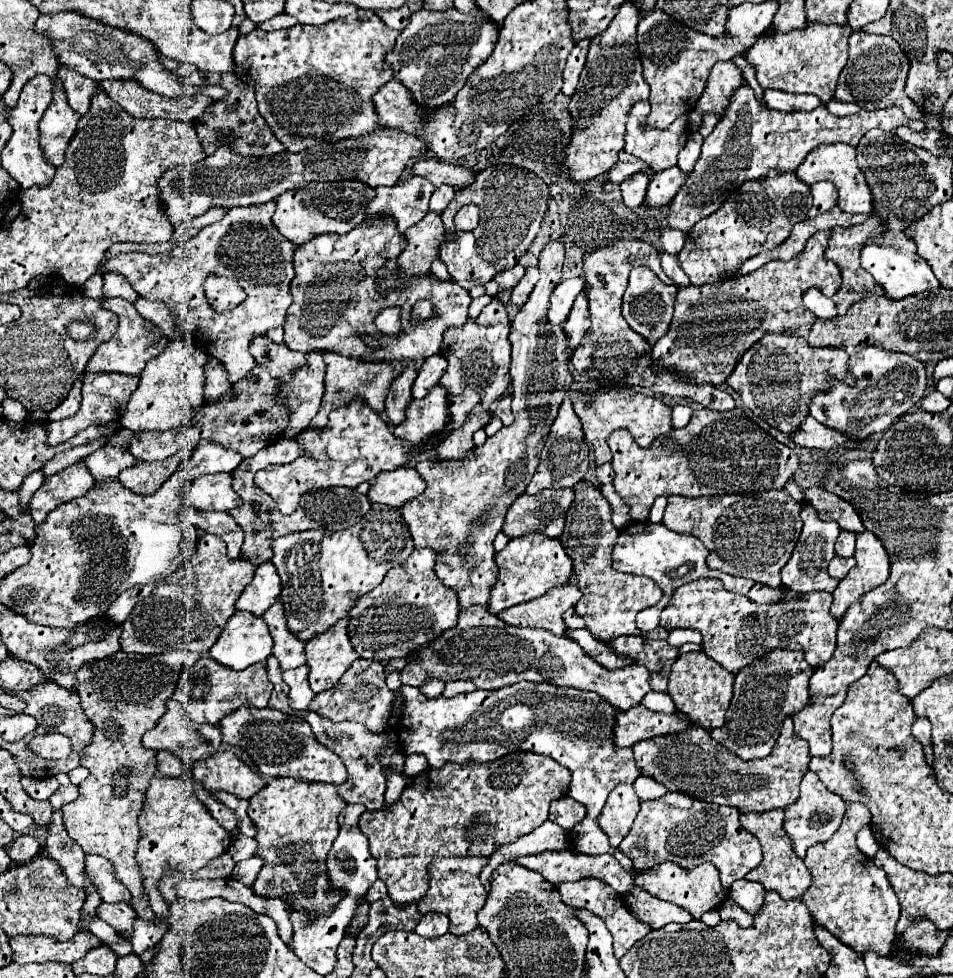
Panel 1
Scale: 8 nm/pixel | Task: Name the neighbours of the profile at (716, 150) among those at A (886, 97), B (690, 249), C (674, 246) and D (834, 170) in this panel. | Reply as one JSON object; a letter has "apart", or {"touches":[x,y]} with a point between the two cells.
{"A":{"touches":[892,106]},"B":{"touches":[735,191]},"C":{"touches":[678,230]},"D":{"touches":[819,147]}}

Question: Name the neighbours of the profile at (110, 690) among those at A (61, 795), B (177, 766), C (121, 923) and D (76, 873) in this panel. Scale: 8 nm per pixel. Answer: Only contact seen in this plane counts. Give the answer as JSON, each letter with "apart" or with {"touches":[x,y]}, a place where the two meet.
{"A":{"touches":[74,800]},"B":{"touches":[156,763]},"C":{"touches":[133,909]},"D":{"touches":[69,835]}}

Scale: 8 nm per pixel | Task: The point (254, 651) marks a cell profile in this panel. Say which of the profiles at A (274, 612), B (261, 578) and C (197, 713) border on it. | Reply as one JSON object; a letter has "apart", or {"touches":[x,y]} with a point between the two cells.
{"A":{"touches":[269,634]},"B":{"touches":[249,612]},"C":{"touches":[234,668]}}

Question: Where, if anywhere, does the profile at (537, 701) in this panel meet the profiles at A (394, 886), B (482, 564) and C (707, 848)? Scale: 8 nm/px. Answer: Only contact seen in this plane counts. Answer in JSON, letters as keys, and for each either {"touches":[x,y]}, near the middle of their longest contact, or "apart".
{"A":{"touches":[507,755]},"B":"apart","C":{"touches":[627,856]}}

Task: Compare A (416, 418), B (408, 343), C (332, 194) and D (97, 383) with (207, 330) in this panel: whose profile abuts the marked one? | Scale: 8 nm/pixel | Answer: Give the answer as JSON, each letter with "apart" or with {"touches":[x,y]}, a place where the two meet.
{"A":"apart","B":{"touches":[289,286]},"C":{"touches":[277,228]},"D":"apart"}

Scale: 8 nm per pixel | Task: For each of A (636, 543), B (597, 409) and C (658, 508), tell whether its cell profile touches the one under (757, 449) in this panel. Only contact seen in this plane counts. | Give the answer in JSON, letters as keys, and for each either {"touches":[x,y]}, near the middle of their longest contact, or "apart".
{"A":{"touches":[640,520]},"B":{"touches":[633,438]},"C":{"touches":[653,503]}}

